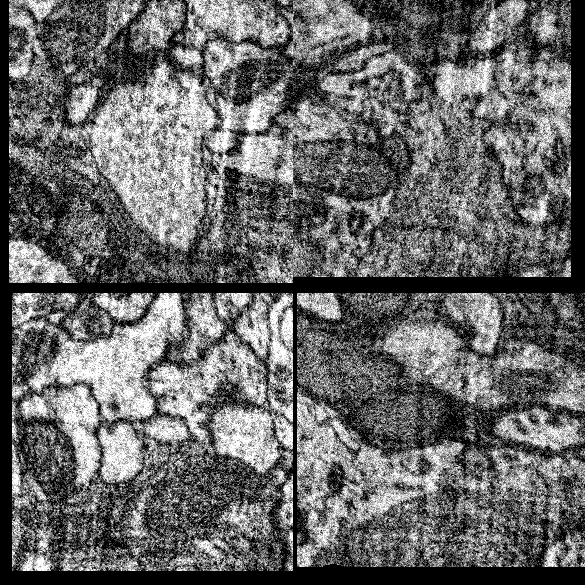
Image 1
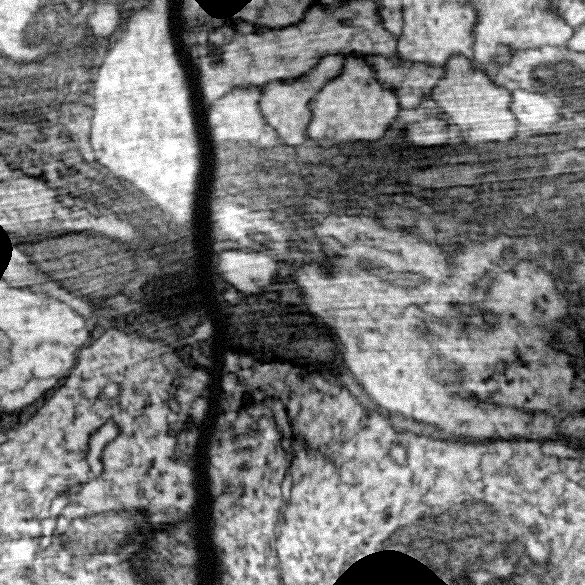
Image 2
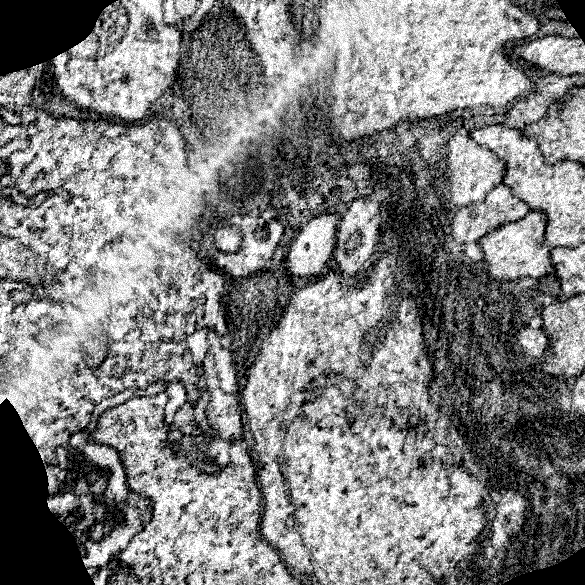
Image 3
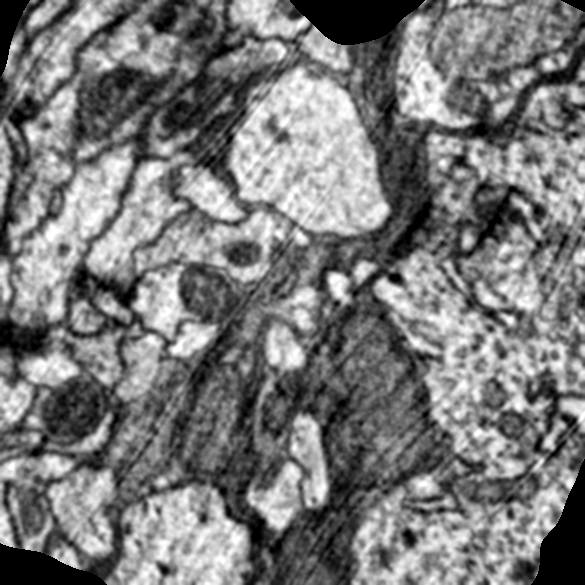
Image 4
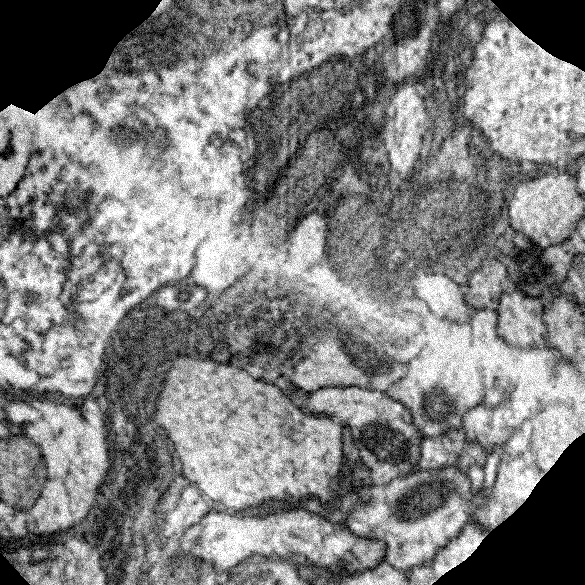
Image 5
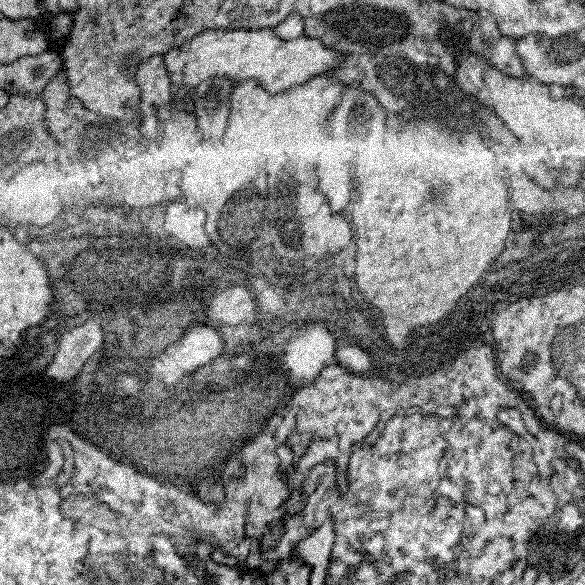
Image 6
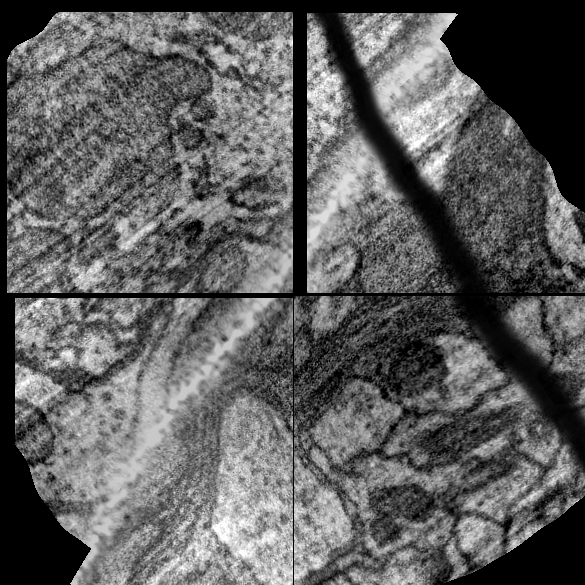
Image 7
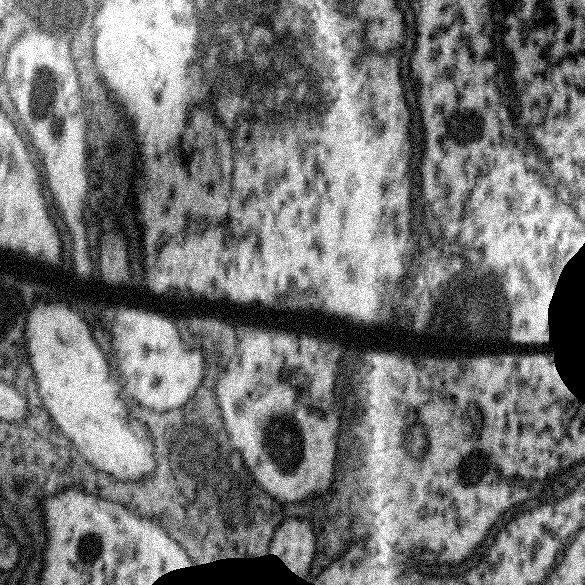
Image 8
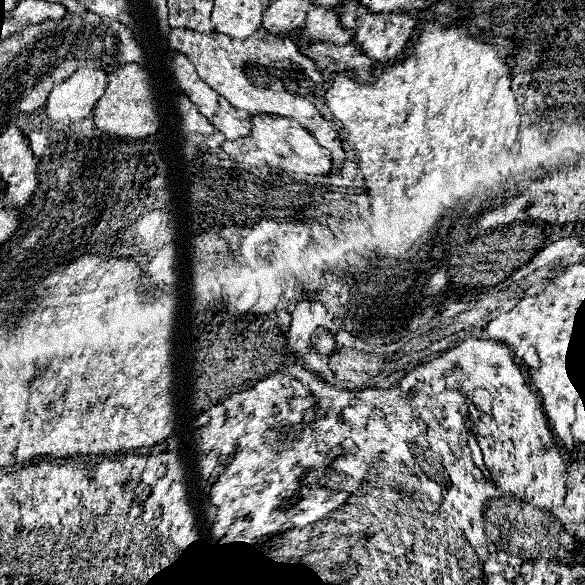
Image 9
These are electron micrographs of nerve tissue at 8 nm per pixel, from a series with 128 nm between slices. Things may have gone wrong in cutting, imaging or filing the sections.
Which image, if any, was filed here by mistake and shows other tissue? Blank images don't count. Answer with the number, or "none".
8

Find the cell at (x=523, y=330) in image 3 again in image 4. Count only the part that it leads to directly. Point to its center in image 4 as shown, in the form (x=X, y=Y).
(x=191, y=337)

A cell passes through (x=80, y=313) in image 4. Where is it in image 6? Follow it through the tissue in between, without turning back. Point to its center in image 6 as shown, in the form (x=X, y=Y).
(x=178, y=135)

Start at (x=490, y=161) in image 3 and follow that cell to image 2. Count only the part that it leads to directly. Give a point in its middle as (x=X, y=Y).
(x=231, y=120)

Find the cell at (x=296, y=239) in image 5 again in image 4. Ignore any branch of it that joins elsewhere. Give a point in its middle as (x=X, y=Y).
(x=305, y=445)

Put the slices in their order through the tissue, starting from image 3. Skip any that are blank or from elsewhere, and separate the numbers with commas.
3, 2, 9, 7, 1, 5, 6, 4

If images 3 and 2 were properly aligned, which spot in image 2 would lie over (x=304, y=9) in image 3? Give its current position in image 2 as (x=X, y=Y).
(x=55, y=159)

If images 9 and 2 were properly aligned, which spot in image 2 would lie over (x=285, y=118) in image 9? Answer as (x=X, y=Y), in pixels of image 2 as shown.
(x=225, y=108)

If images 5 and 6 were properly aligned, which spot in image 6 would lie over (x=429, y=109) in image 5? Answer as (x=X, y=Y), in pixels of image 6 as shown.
(x=49, y=338)

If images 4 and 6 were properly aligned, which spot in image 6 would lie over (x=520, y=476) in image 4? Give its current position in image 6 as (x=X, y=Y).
(x=227, y=583)

